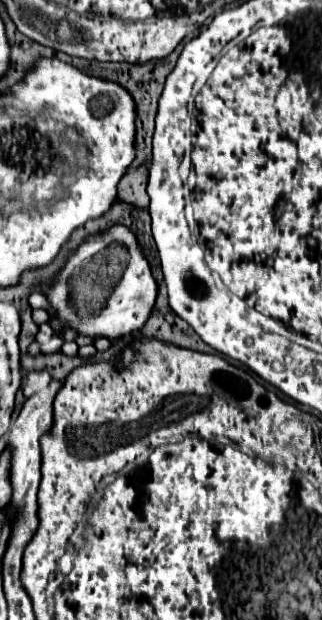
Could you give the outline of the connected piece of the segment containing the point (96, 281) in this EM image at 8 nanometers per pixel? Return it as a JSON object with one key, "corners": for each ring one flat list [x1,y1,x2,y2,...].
{"corners":[[114,225,100,235,88,237,70,255,68,263,52,283,52,289,46,289,44,295,56,309,56,317,64,321,64,327,74,327,78,335,90,335,94,339,98,337,118,339,122,335,140,331,140,327,148,321,148,313,152,311,152,305,156,301,156,281,132,231,126,229,124,225]]}

